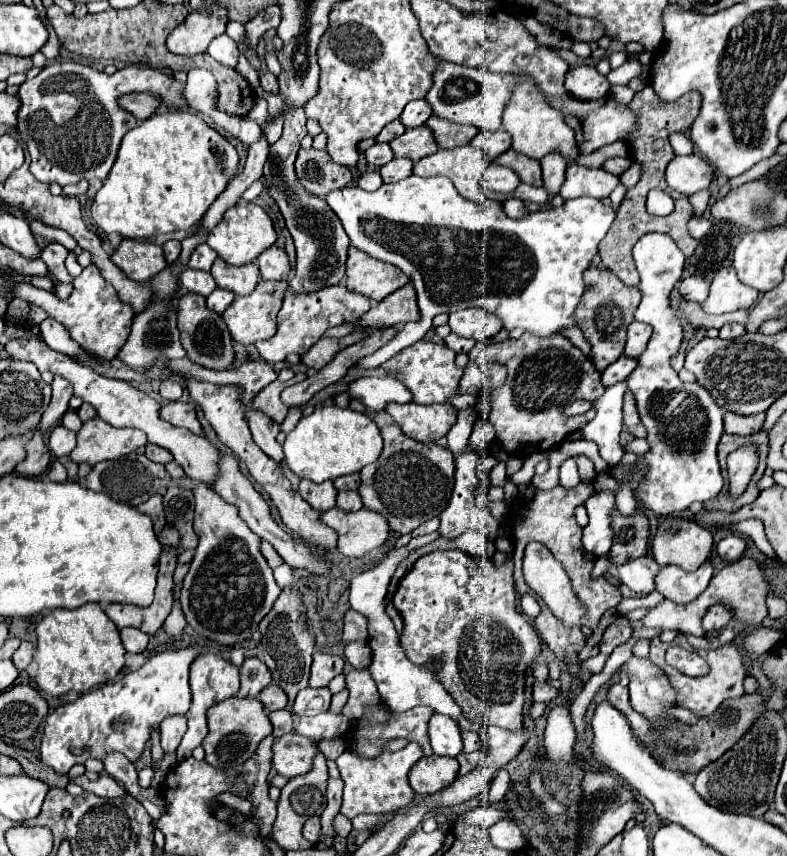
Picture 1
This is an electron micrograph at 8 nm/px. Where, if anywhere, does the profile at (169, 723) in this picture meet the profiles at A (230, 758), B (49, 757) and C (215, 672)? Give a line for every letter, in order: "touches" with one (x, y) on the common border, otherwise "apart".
A: apart
B: touches (170, 715)
C: touches (183, 734)

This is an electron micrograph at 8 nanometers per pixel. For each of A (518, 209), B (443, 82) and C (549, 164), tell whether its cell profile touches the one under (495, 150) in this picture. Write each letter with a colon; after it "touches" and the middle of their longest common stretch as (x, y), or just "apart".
A: apart
B: touches (489, 131)
C: apart

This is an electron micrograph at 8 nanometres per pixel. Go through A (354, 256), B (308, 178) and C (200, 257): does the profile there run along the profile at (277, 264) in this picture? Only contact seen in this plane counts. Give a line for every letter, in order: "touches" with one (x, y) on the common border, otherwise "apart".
A: apart
B: apart
C: apart

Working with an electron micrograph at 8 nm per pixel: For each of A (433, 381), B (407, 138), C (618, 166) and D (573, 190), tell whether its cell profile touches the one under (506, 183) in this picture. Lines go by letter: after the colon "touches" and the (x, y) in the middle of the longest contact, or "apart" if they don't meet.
A: apart
B: apart
C: apart
D: apart

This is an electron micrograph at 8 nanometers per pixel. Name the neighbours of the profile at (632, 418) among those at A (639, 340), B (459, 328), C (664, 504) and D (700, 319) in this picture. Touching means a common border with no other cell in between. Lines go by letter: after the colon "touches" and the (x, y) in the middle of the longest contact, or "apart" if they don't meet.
A: apart
B: apart
C: touches (638, 412)
D: apart

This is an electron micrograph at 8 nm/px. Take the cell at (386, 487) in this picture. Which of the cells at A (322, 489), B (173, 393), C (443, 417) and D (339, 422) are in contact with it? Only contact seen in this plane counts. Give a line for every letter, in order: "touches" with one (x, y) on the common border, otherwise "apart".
A: apart
B: apart
C: touches (410, 437)
D: touches (379, 454)

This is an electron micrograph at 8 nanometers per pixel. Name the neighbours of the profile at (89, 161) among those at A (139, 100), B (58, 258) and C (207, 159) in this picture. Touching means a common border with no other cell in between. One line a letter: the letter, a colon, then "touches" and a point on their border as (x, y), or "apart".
A: touches (136, 92)
B: apart
C: touches (118, 150)

